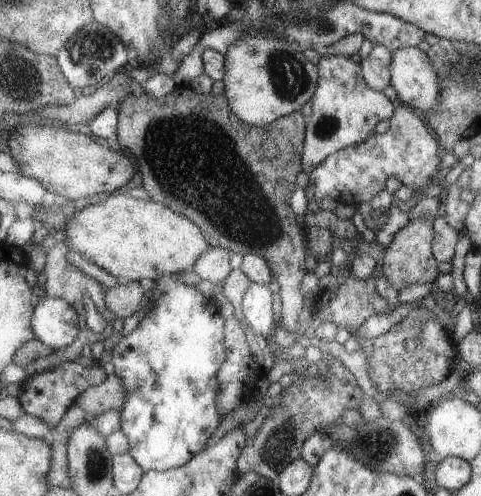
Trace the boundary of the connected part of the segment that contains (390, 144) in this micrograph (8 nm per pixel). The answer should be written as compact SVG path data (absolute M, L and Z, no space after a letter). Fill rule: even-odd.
M396 103L387 119L388 128L385 132L371 133L356 147L347 146L332 152L314 167L304 188L308 200L305 214L320 209L320 202L324 198L359 208L384 189L384 182L390 176L402 182L403 186L414 186L415 192L422 191L431 180L435 180L441 151L422 115L407 105Z

